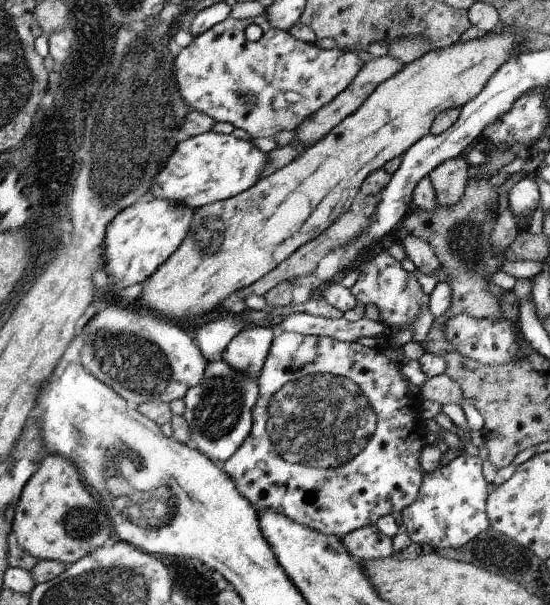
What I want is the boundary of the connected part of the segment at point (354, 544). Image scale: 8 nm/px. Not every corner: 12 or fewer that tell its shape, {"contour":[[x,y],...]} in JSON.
{"contour":[[375,526],[341,540],[355,559],[393,555],[392,537]]}

